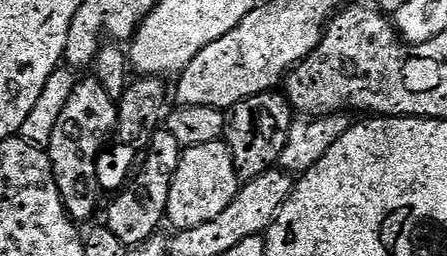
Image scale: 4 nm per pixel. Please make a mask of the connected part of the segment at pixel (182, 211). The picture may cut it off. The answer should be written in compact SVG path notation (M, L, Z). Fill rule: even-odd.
M226 142L186 148L169 189L166 222L172 223L176 232L205 225L205 221L213 221L213 217L218 217L220 213L225 213L225 209L229 209L240 186L241 180L235 172L231 150Z

